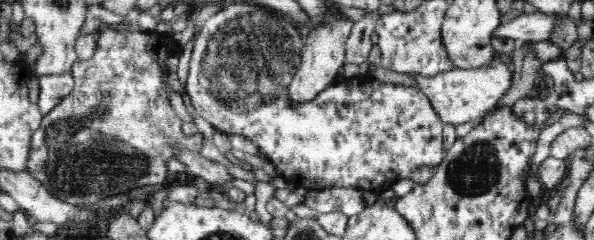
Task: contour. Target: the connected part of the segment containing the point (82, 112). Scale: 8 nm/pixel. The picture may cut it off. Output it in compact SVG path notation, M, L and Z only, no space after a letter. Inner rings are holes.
M104 23L98 30L99 37L93 56L88 60L78 59L71 67L70 72L72 78L74 78L74 89L67 96L61 98L60 103L56 107L53 107L46 115L43 115L40 128L33 133L25 169L31 176L40 181L40 183L43 183L44 187L47 187L48 193L72 205L92 205L92 203L96 203L100 199L110 197L111 195L118 195L118 193L124 193L135 187L162 184L166 181L169 173L166 163L168 163L168 159L171 157L175 158L175 153L178 150L200 152L202 149L202 134L196 132L191 136L184 135L184 132L182 132L182 120L173 112L174 109L168 98L168 93L173 90L168 82L169 70L168 66L166 66L166 59L179 55L180 47L178 44L172 38L161 35L157 31L122 33L114 30L114 28L107 27Z

